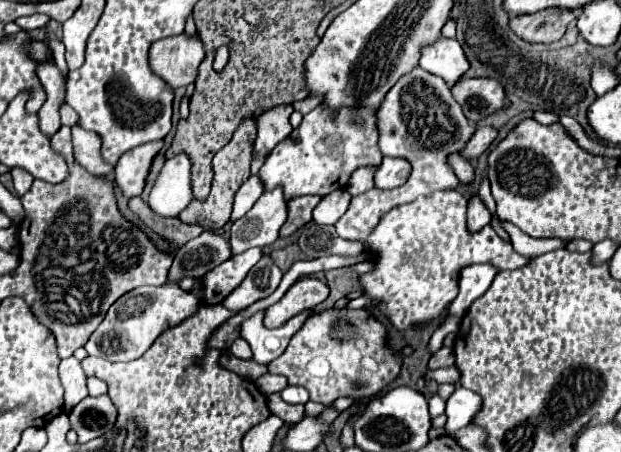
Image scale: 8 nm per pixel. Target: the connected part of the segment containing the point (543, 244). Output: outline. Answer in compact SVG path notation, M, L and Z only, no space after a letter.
M501 223L503 229L507 233L511 233L511 243L513 243L513 249L521 255L531 255L531 257L537 257L537 255L543 255L543 253L549 253L549 251L555 251L555 249L561 249L567 245L567 241L563 239L533 239L529 235L525 235L523 231L519 231L517 227L513 227L511 223Z

